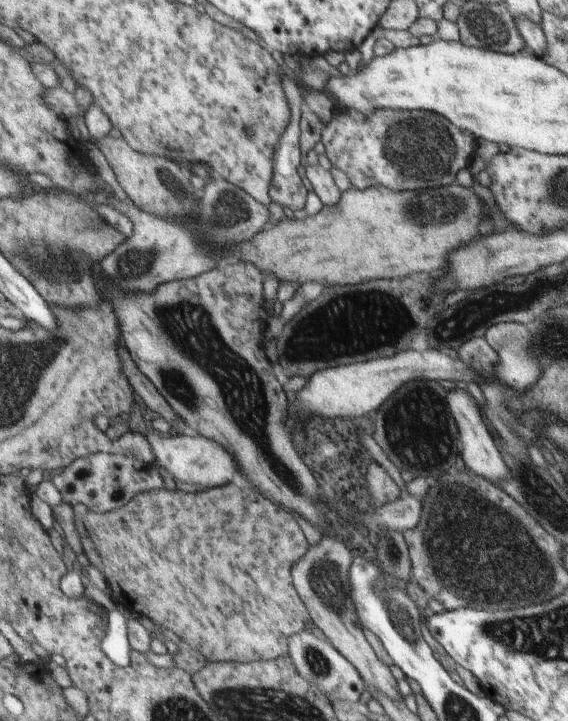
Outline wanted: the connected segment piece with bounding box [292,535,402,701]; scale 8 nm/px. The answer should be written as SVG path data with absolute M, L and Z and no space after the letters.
M322 536L318 543L312 544L302 559L294 564L292 577L301 600L304 600L310 620L325 634L331 644L344 655L367 681L370 693L383 692L399 701L397 680L370 646L364 628L353 609L349 587L349 566L352 562L350 549L335 536Z

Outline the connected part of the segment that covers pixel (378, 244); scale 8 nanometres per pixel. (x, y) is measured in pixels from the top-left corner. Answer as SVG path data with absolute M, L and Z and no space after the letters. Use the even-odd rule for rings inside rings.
M458 184L402 193L385 186L368 187L364 190L353 188L341 193L338 204L324 205L318 213L305 219L283 218L272 228L264 229L253 236L252 240L240 243L240 258L247 263L252 262L256 268L260 268L260 272L270 272L276 274L278 280L290 280L298 284L304 282L320 282L322 286L364 284L364 280L400 278L420 272L432 274L438 268L442 270L448 266L446 260L450 252L458 248L458 244L472 243L474 242L472 238L479 239L482 236L480 224L484 224L485 217L486 214L481 213L480 196L472 189ZM440 236L444 236L442 254L438 248Z

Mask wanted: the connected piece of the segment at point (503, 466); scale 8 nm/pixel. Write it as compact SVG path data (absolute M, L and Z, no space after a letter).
M452 390L448 392L448 406L452 410L452 416L456 420L456 426L460 430L460 440L462 443L461 456L467 468L477 475L486 477L495 485L509 477L508 465L504 462L493 436L486 430L486 424L480 414L480 406L476 404L474 396L468 394L466 390Z

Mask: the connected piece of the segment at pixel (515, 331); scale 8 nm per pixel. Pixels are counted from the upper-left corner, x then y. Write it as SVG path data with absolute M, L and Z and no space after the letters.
M498 323L491 326L487 337L491 347L499 354L493 375L509 387L526 390L542 375L537 359L529 354L530 332L522 324Z

